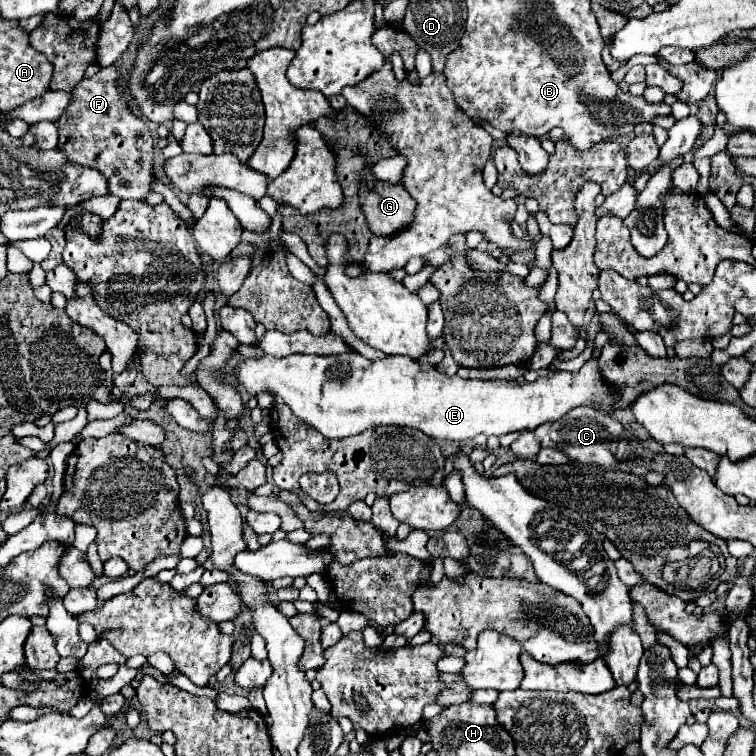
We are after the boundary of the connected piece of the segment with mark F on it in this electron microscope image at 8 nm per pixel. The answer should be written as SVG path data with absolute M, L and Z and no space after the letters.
M115 66L101 68L95 76L83 78L71 90L71 102L55 126L59 130L57 148L71 164L97 168L107 178L109 194L121 200L145 200L153 194L153 138L147 124L135 118L119 96Z

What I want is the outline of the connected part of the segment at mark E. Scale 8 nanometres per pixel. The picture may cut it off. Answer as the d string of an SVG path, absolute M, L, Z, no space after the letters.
M291 354L285 358L261 356L261 358L245 358L237 364L235 384L249 392L251 396L271 394L283 398L283 402L291 408L291 412L319 430L325 438L349 438L365 432L367 428L377 426L401 426L415 428L433 440L471 440L477 434L485 436L503 436L515 430L535 430L539 424L555 422L563 414L567 414L575 406L591 406L613 412L613 404L617 400L617 392L605 386L597 360L589 360L583 364L579 372L555 372L545 378L537 378L535 382L507 382L507 380L465 380L461 376L445 376L431 364L417 364L405 356L389 356L385 360L367 360L361 354L339 354L339 356L307 356L307 354Z

